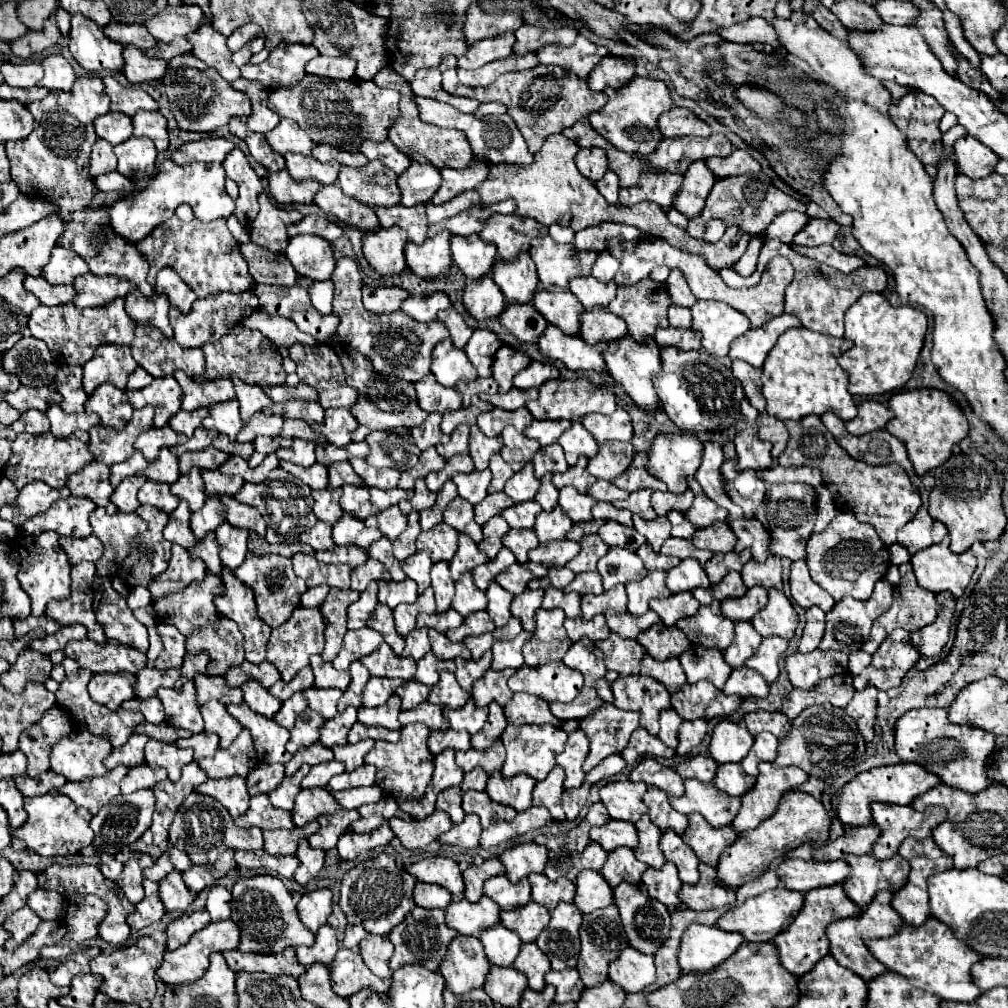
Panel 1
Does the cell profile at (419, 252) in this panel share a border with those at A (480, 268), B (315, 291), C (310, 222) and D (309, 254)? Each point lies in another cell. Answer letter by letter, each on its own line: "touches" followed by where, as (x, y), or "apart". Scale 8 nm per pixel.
A: touches (450, 248)
B: apart
C: apart
D: apart

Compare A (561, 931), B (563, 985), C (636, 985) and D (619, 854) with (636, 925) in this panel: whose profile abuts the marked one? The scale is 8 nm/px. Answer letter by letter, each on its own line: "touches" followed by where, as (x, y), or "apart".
A: apart
B: apart
C: touches (640, 951)
D: touches (626, 882)

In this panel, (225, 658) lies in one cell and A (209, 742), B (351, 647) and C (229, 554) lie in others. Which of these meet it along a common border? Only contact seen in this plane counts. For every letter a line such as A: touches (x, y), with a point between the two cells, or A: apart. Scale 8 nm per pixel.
A: apart
B: apart
C: apart

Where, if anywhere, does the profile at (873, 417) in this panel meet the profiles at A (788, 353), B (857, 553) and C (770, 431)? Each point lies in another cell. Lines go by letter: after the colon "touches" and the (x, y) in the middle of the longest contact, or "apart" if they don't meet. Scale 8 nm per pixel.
A: touches (856, 415)
B: apart
C: apart

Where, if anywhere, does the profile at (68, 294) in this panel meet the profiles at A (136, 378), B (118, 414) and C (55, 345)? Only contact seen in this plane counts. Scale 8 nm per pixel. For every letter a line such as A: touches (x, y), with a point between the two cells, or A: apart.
A: apart
B: apart
C: touches (55, 304)

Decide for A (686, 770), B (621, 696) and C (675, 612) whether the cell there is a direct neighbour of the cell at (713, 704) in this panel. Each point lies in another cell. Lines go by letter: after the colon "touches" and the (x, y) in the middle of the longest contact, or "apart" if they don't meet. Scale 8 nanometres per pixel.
A: apart
B: touches (670, 700)
C: apart

